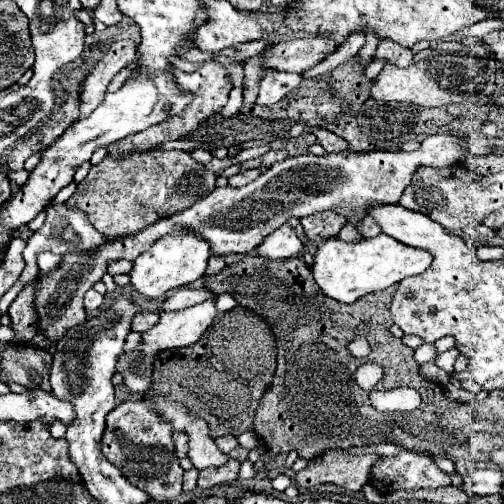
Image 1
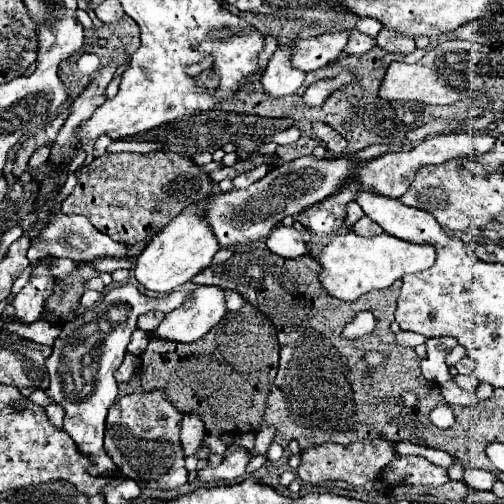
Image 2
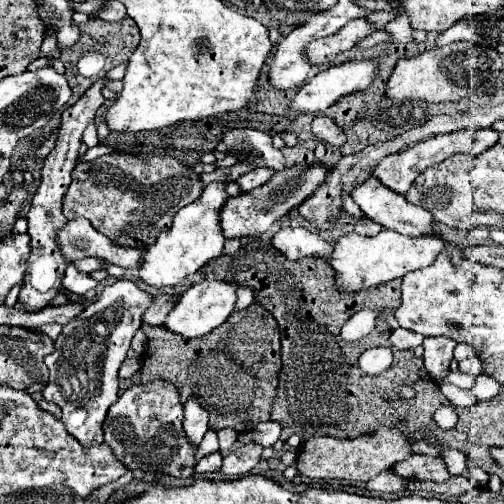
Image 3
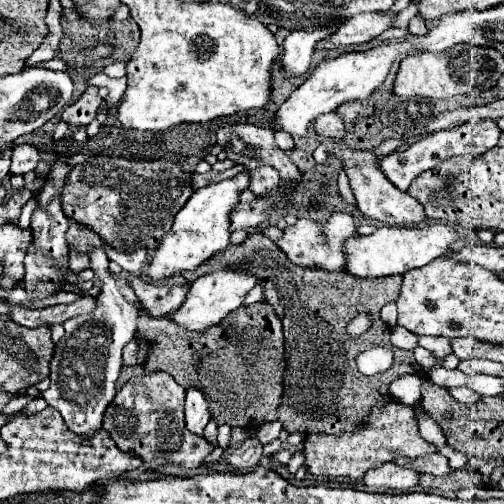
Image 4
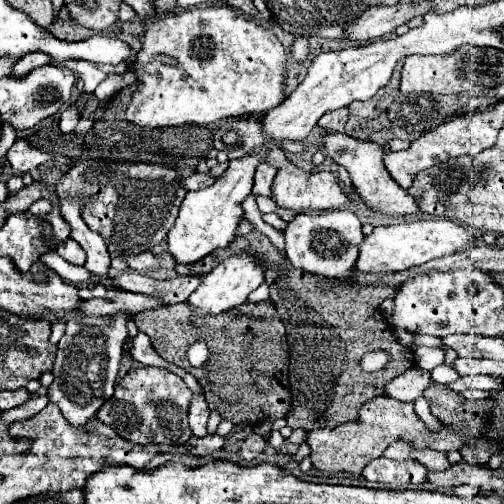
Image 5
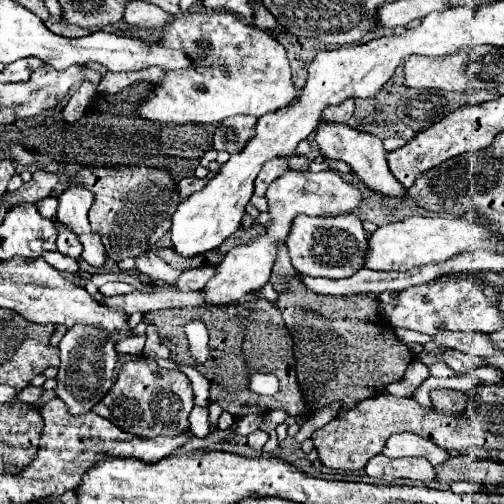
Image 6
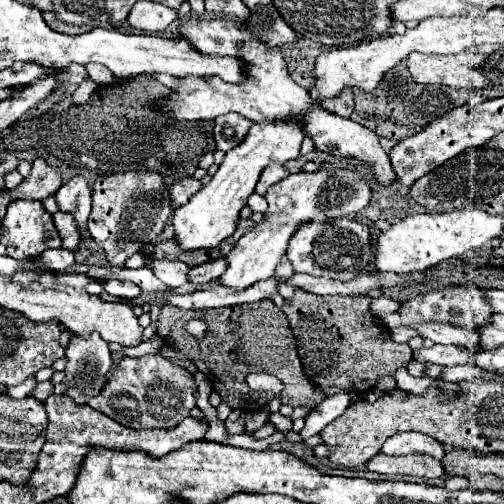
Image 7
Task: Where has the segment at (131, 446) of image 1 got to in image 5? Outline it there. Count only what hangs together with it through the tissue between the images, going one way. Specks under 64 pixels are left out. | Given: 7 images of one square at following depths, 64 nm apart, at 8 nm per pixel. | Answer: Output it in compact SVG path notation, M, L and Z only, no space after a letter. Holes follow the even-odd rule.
M142 366L142 368L130 368L124 378L116 384L114 394L102 404L98 410L96 418L108 426L112 426L120 436L126 440L132 440L136 444L162 444L162 446L172 446L172 444L188 444L190 454L196 456L208 456L218 448L224 448L228 439L237 429L249 429L253 426L248 422L235 425L227 436L217 434L205 436L204 438L194 438L188 426L188 406L192 402L192 390L186 386L186 382L156 366Z

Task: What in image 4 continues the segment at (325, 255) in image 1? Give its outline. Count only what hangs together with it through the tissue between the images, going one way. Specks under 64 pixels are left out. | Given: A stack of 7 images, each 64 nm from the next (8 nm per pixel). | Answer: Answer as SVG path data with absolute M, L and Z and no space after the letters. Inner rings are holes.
M426 224L426 226L382 226L370 236L358 236L356 240L348 240L344 244L344 252L348 256L346 270L360 278L380 278L404 274L408 270L430 264L432 260L448 254L452 244L460 240L460 232L452 224Z

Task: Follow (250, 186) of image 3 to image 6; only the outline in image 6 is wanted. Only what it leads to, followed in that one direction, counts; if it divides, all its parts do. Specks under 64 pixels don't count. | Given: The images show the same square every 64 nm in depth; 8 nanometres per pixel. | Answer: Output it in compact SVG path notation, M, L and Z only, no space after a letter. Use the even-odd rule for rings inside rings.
M276 158L276 160L270 160L268 164L264 164L264 168L260 170L260 174L258 174L258 178L256 178L256 188L254 188L254 194L258 194L258 196L264 196L264 192L266 192L266 188L276 180L276 178L280 178L284 172L288 172L288 162L284 160L284 158Z

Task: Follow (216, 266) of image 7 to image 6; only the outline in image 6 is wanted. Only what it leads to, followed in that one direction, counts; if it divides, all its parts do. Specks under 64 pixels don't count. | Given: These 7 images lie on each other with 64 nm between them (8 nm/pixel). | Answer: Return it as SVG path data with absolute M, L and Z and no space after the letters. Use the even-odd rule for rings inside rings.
M202 266L202 268L192 268L182 272L182 276L178 278L178 282L174 286L178 286L180 290L188 292L188 290L202 290L204 284L216 274L214 266Z

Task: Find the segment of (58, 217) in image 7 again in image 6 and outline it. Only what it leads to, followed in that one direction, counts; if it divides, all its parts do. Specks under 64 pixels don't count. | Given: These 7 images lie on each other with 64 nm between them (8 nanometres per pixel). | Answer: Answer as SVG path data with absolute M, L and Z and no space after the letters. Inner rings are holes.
M54 218L54 226L58 230L58 250L62 254L78 258L82 254L82 244L80 244L78 236L66 224L62 224L58 218Z

